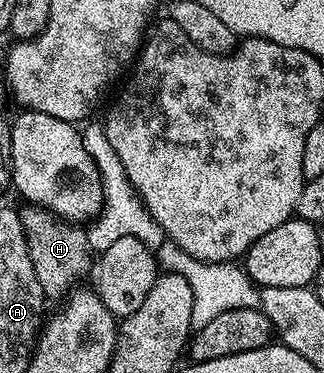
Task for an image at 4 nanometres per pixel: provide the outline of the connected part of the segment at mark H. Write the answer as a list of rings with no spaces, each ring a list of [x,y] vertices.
[[[26,206],[23,209],[18,212],[18,217],[20,226],[24,226],[24,238],[28,242],[28,258],[32,258],[32,270],[36,270],[36,278],[42,287],[42,295],[47,298],[65,297],[72,286],[81,281],[78,279],[86,271],[87,275],[92,268],[90,240],[82,229],[85,227],[53,216],[42,208]]]

